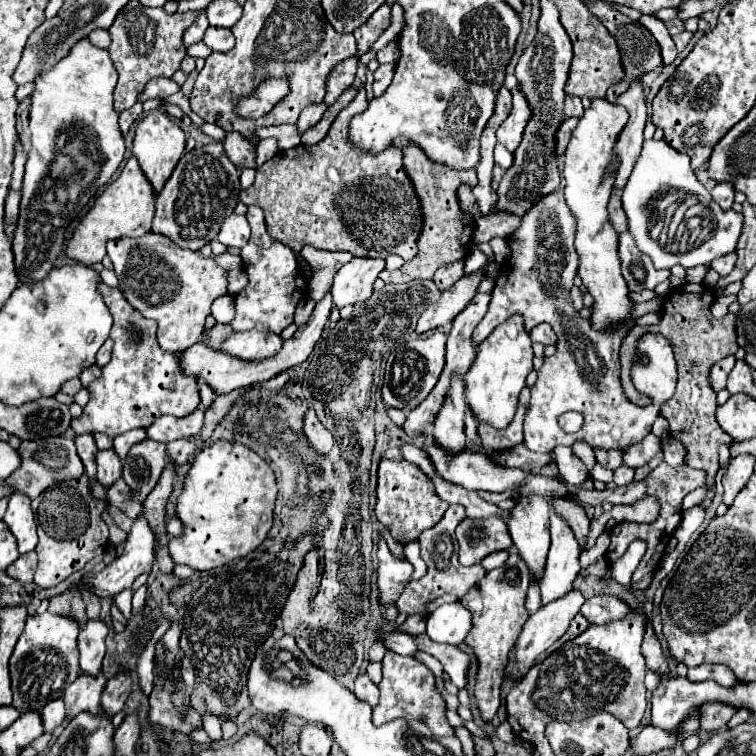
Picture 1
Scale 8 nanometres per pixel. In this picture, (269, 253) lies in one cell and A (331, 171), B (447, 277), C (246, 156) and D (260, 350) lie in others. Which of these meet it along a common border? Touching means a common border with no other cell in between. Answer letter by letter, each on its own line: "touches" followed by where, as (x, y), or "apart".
A: touches (267, 229)
B: apart
C: apart
D: touches (248, 330)

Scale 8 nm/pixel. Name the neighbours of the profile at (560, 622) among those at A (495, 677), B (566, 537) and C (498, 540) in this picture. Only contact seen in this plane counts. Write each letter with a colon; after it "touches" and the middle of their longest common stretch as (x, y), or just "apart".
A: touches (521, 631)
B: touches (557, 598)
C: apart

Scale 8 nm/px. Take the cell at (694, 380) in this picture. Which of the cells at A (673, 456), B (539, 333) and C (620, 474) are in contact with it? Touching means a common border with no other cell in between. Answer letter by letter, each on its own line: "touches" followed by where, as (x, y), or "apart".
A: touches (682, 445)
B: apart
C: apart

